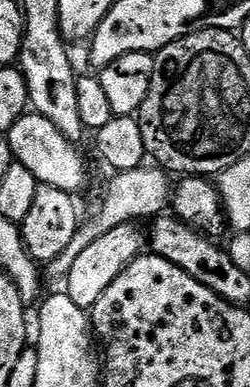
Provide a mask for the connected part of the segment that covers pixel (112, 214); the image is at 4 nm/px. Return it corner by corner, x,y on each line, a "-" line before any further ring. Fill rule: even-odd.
145,165
138,169
113,174
111,177
113,179
108,183
108,192
105,193
100,208
89,219
85,218
81,222
70,245
66,245
66,249
62,249
62,253
53,263
47,264
46,271
49,271
50,274
60,275
60,277
67,276
70,265
74,265
74,257
78,257
78,253
82,253
82,249
94,245
94,241
98,241
98,237
106,237
106,233
118,229
118,225
141,221
140,219
152,221
156,216
165,214
169,210
170,200
174,194
174,183
173,180
168,180
171,179
169,172
159,166

